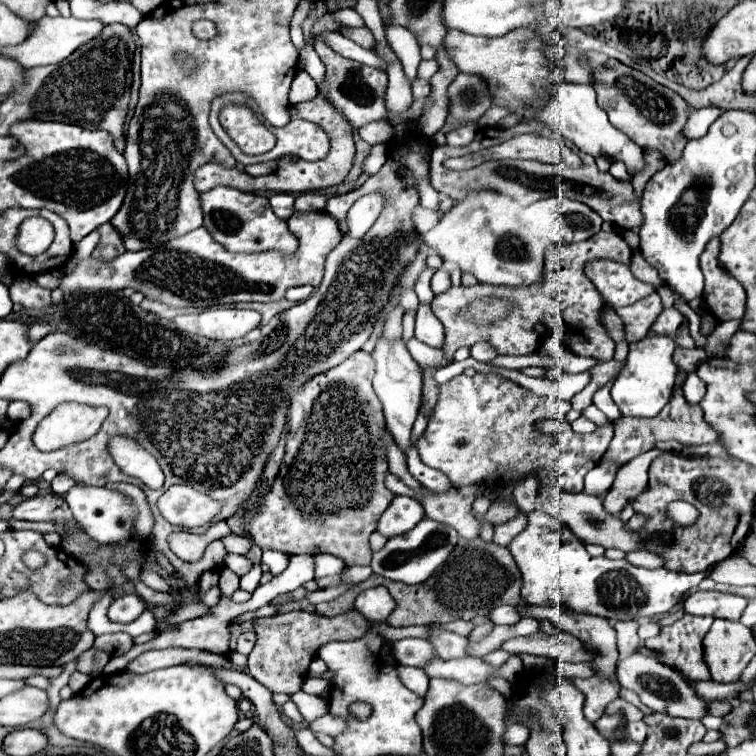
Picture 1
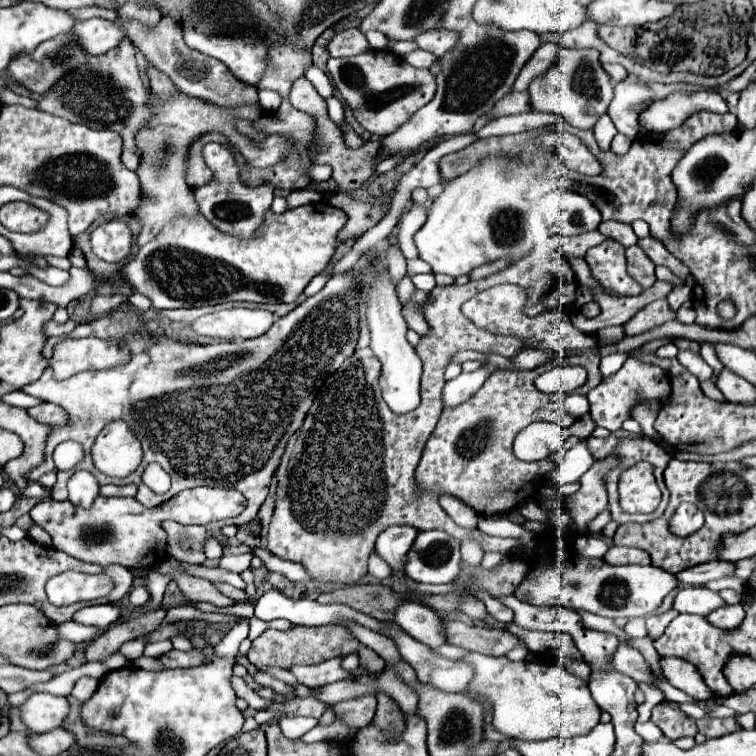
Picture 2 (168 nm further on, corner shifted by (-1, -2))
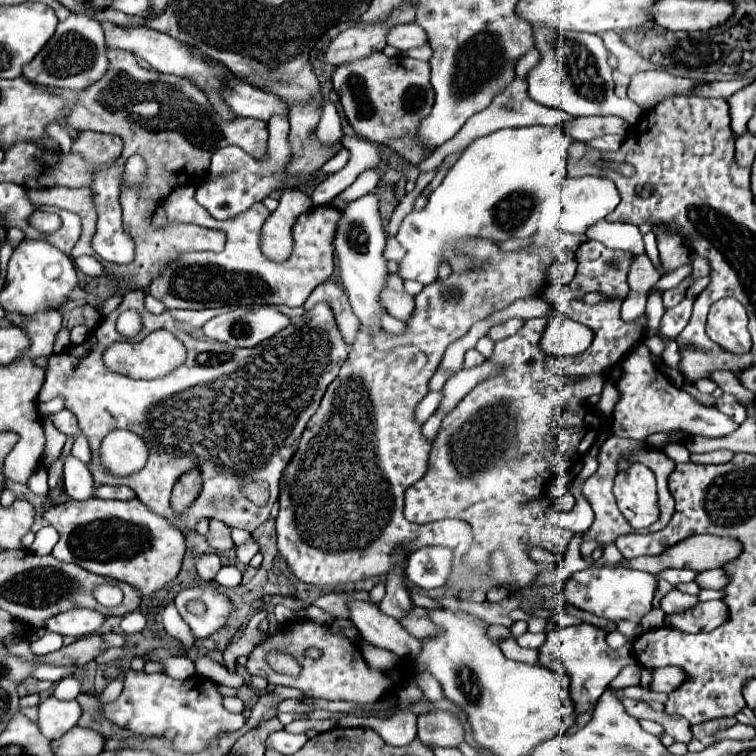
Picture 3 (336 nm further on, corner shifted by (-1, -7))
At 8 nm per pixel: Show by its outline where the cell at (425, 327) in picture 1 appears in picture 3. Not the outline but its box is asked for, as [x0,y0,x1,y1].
[382,275,414,323]

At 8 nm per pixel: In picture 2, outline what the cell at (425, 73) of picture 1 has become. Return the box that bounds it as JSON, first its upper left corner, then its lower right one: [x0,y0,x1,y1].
[404,50,436,68]

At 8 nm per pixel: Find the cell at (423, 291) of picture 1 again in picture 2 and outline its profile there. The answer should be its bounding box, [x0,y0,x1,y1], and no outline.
[412,274,436,292]

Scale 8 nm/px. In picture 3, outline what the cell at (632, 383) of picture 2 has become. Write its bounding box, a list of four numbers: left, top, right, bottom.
[612,345,738,439]

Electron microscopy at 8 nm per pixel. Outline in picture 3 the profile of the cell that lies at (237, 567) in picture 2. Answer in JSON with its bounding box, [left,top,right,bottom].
[236,537,259,563]

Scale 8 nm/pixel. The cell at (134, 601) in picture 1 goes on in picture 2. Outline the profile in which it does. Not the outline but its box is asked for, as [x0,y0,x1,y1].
[72,604,118,628]

